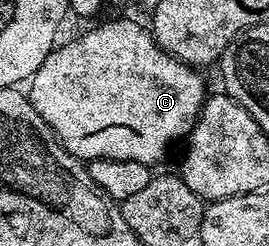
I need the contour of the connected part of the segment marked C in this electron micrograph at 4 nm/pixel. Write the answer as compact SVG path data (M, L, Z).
M120 18L117 22L106 22L94 30L88 30L85 34L77 36L73 42L57 45L46 56L46 60L38 68L38 72L30 79L30 97L38 116L46 120L46 124L54 131L60 143L70 151L75 158L81 160L91 160L93 158L109 158L110 160L138 160L142 164L151 167L155 162L160 162L168 154L172 142L187 139L191 134L194 124L200 119L200 111L204 109L206 93L204 94L204 78L199 69L194 66L187 66L174 54L168 54L156 43L152 37L151 29L147 25L139 26L136 22L131 22L128 18Z

